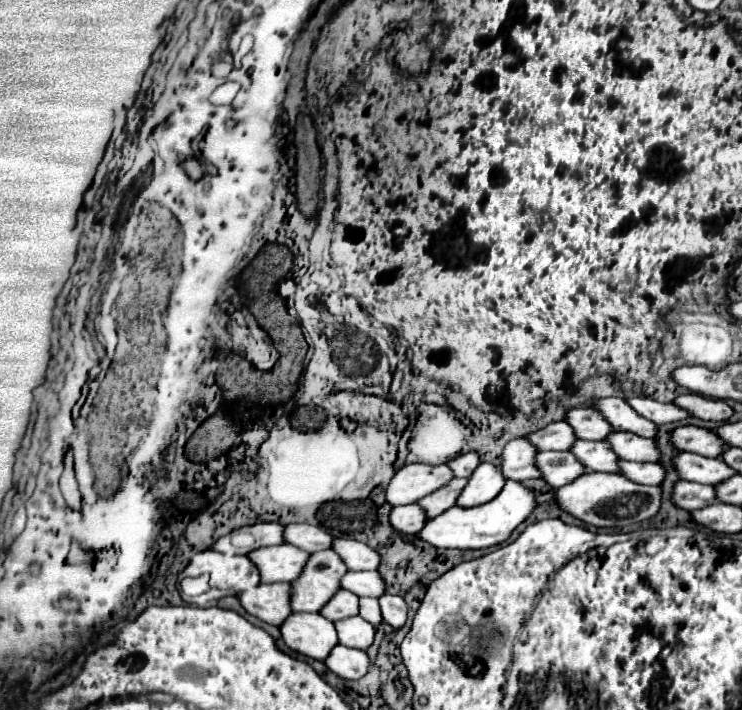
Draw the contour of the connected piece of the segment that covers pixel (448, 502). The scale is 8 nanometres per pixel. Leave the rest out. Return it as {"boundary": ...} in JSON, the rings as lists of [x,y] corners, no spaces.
{"boundary":[[[453,479],[453,483],[449,483],[449,487],[441,487],[441,491],[433,491],[433,495],[427,495],[425,499],[421,499],[419,505],[425,507],[427,515],[437,517],[443,511],[457,505],[457,499],[459,499],[461,491],[465,489],[465,485],[467,485],[467,479]]]}

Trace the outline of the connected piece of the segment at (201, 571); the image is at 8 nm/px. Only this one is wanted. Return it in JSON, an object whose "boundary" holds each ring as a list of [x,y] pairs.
{"boundary":[[[205,551],[205,553],[195,555],[191,563],[187,565],[187,569],[179,575],[179,593],[183,601],[203,607],[207,601],[217,601],[227,595],[237,595],[241,591],[257,587],[259,583],[261,583],[259,569],[247,555],[229,557],[227,553]]]}

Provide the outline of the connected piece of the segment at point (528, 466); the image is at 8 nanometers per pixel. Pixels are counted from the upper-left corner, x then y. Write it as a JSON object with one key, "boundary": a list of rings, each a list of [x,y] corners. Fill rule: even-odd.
{"boundary":[[[525,437],[513,439],[507,443],[503,451],[503,465],[507,479],[515,481],[527,481],[527,479],[539,479],[541,471],[537,467],[537,453],[539,449]]]}

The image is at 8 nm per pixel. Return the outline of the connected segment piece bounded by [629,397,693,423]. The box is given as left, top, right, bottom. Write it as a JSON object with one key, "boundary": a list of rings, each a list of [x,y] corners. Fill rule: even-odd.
{"boundary":[[[633,397],[633,399],[629,399],[629,405],[633,405],[637,413],[645,415],[647,419],[653,419],[655,423],[675,423],[675,421],[683,421],[683,419],[693,417],[693,415],[689,415],[687,409],[683,409],[679,405],[659,403],[659,401],[647,399],[647,397]]]}

